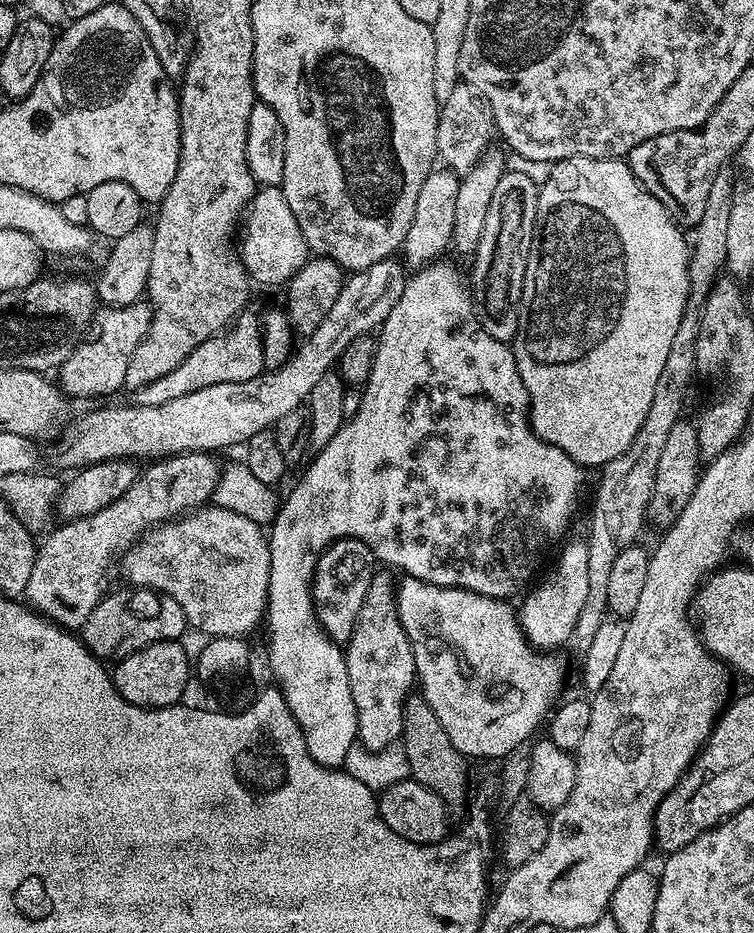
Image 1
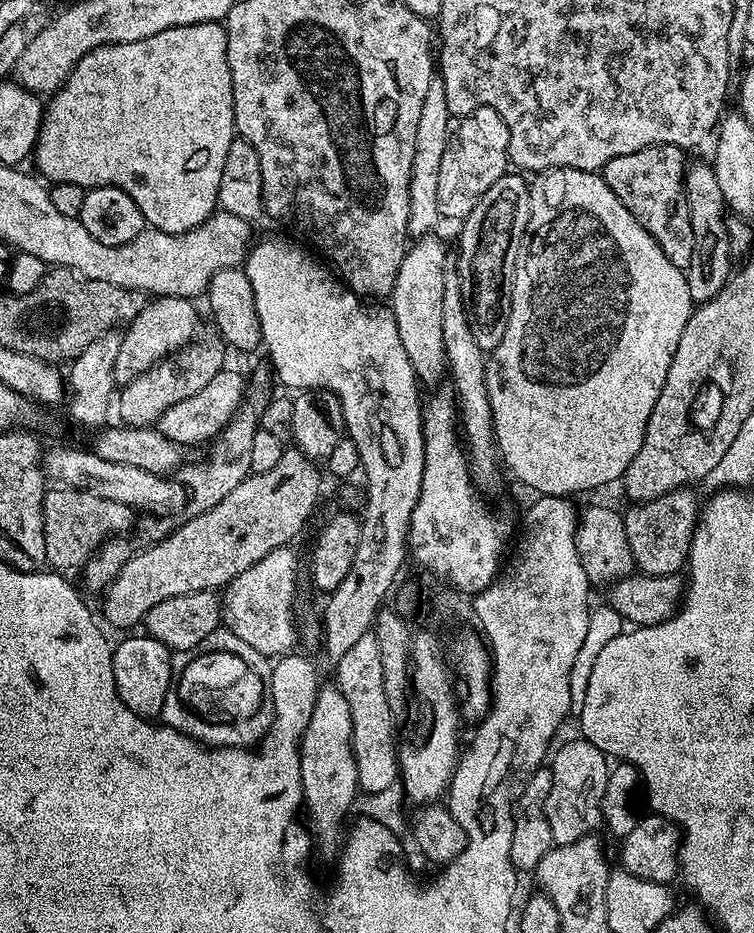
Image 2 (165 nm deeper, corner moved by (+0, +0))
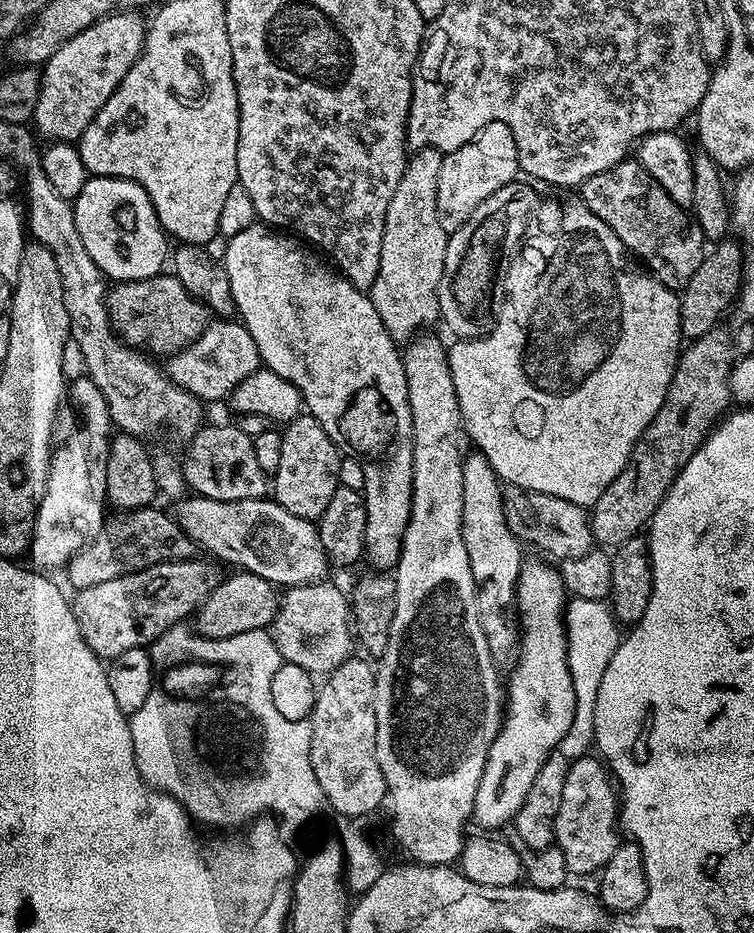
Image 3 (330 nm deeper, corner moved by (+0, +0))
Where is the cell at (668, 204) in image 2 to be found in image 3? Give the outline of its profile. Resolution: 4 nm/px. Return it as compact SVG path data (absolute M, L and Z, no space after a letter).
M625 158L610 170L594 174L594 178L579 185L578 196L618 234L629 253L668 288L682 290L690 278L694 278L694 270L698 270L706 251L703 231L693 217L678 207L674 198L642 170L637 160Z

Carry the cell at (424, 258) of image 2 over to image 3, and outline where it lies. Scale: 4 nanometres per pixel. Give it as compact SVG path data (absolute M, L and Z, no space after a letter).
M420 334L415 338L407 341L406 347L403 349L402 355L404 358L404 369L406 370L406 390L410 398L410 418L414 426L414 482L412 483L412 505L410 506L410 518L406 526L406 534L402 542L402 550L400 551L400 561L396 563L394 575L396 578L396 597L398 598L398 606L394 610L394 622L390 626L390 642L386 646L386 650L378 658L378 663L375 665L376 670L376 685L374 686L374 718L378 722L378 730L376 731L376 753L378 754L378 766L382 766L382 778L386 778L388 786L387 803L392 804L392 832L396 835L396 840L409 852L411 859L417 864L445 864L452 866L460 859L460 852L464 849L464 841L466 839L466 831L464 832L464 823L469 823L472 820L472 807L474 806L474 796L478 794L478 782L482 782L482 770L486 766L486 758L490 746L494 742L494 738L500 733L500 725L502 723L502 676L496 667L496 663L492 661L490 654L490 646L486 646L486 634L482 634L482 622L478 618L478 598L476 597L476 587L474 586L474 574L470 570L470 558L466 558L466 545L462 543L462 466L464 465L465 449L460 449L460 436L462 440L462 421L460 419L460 407L458 406L458 394L454 390L454 378L450 374L450 366L448 365L448 348L440 340L435 340L432 336L424 336L428 334Z

